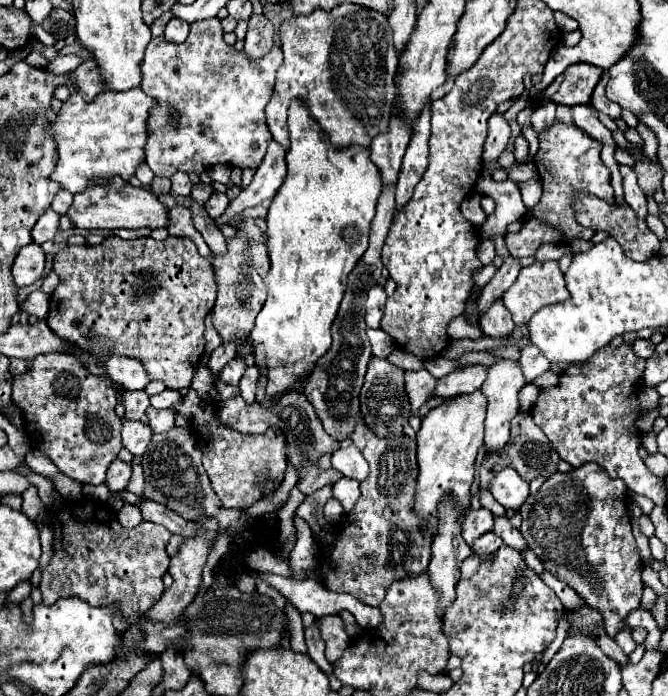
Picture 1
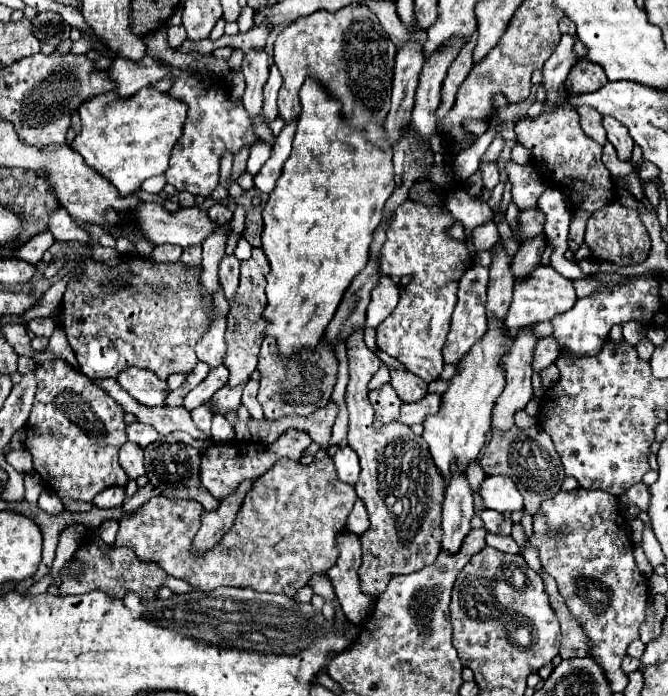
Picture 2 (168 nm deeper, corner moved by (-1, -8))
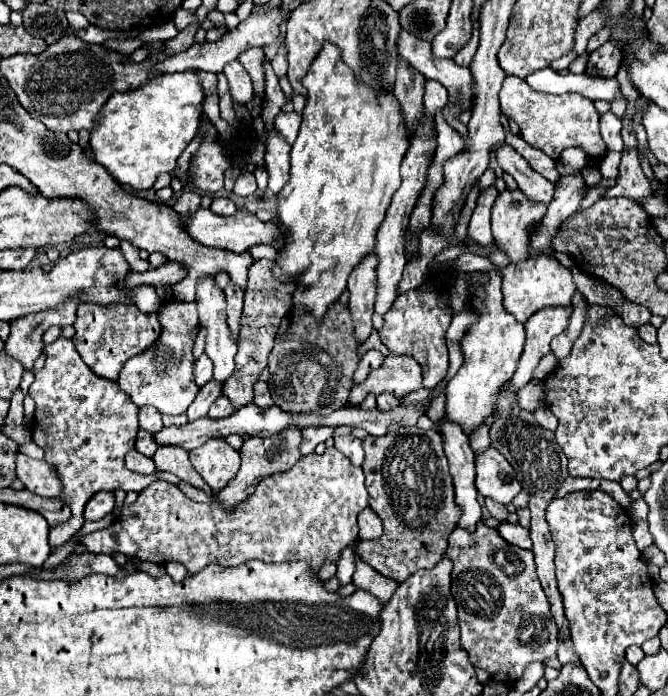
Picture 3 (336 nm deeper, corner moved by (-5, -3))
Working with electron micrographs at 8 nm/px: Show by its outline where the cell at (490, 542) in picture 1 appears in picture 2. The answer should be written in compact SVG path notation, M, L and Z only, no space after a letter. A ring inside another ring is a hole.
M487 533L485 541L487 541L489 547L493 547L493 549L497 549L501 553L519 553L519 547L511 537L497 537L493 533Z

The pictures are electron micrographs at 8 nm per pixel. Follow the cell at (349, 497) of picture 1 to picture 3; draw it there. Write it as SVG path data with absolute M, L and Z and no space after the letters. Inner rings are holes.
M371 508L359 514L359 540L379 540L383 534L383 524Z

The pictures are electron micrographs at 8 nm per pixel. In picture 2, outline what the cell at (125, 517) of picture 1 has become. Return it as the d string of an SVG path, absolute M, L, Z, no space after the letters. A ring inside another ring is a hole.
M329 455L321 461L313 461L311 465L301 465L299 461L285 459L277 461L265 475L261 475L253 483L251 491L245 495L233 527L209 553L193 555L189 551L197 527L201 525L201 505L197 501L173 501L167 497L151 497L133 515L121 519L115 547L131 547L141 561L157 561L169 575L185 579L201 591L213 591L217 587L251 587L259 592L282 593L293 597L315 573L325 573L337 561L339 551L335 547L335 535L345 531L345 519L355 499L355 487L345 485L337 479L337 471Z

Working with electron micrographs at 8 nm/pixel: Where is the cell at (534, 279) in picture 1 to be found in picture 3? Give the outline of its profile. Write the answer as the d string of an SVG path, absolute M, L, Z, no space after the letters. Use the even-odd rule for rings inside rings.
M551 256L527 258L525 264L509 264L501 270L503 274L503 306L519 322L527 322L537 310L547 306L569 306L571 296L577 290L569 268Z

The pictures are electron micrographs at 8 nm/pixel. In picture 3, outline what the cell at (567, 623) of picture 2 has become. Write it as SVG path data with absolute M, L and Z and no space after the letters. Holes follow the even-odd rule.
M505 384L505 388L501 388L501 392L497 396L499 396L497 404L495 404L497 416L495 416L495 422L491 424L491 446L497 448L509 460L509 464L517 472L517 480L521 480L521 486L531 494L531 500L529 500L531 528L529 528L529 532L531 532L531 540L533 540L537 574L539 574L541 586L543 586L543 590L549 598L551 614L553 614L553 618L559 626L559 632L565 640L565 646L571 648L573 642L569 638L569 626L567 626L567 620L565 620L565 614L563 614L563 600L561 600L561 594L559 594L557 582L555 582L555 564L553 564L555 544L551 540L551 532L549 532L549 526L545 522L547 504L553 500L555 492L559 490L563 480L569 476L567 474L567 456L561 452L561 446L555 440L555 434L539 428L533 414L519 408L517 392L509 392L509 386Z

